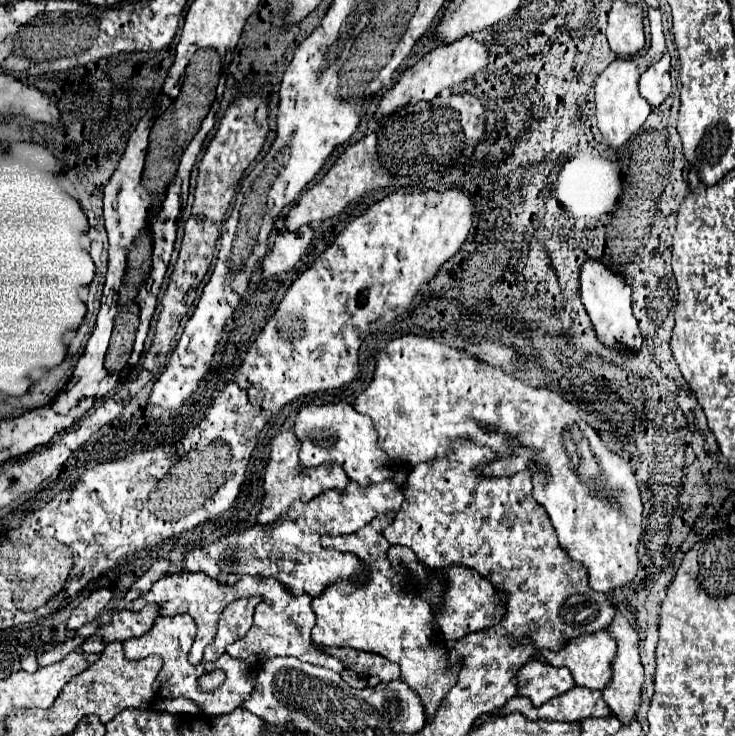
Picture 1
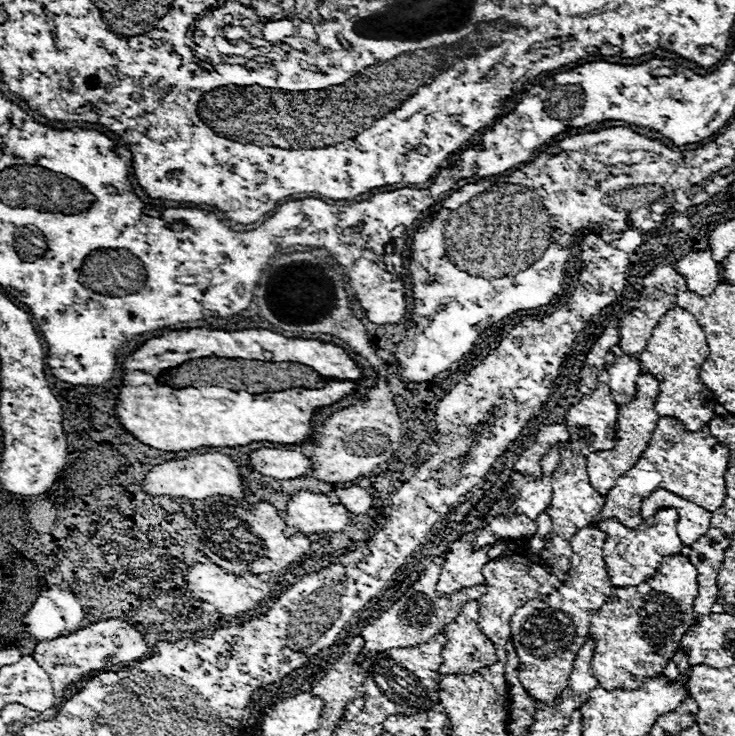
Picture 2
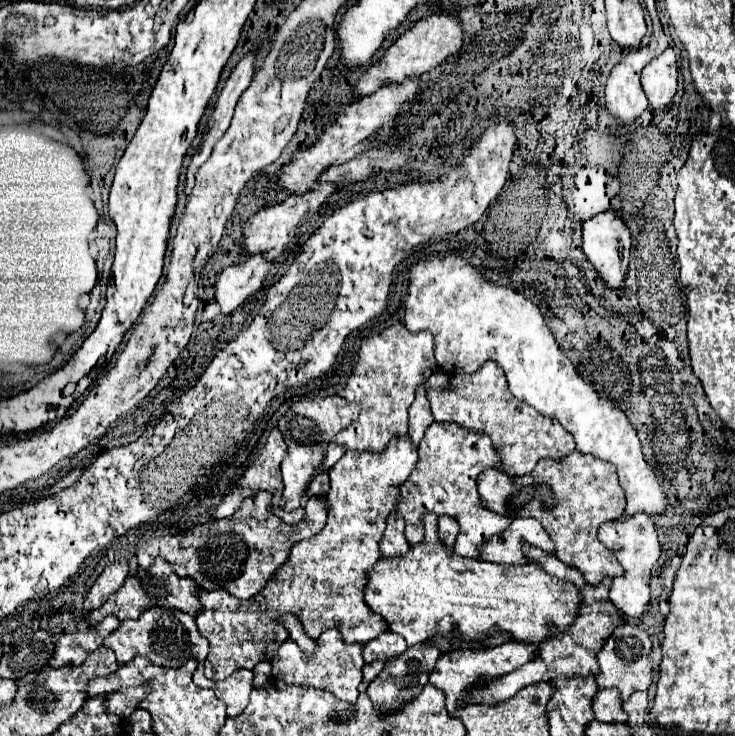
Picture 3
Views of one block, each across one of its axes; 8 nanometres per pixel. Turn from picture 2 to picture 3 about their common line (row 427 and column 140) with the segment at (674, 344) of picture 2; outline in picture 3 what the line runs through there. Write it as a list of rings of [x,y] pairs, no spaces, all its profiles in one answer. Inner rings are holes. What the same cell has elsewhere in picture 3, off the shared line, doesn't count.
[[[148,684],[138,686],[138,688],[120,690],[120,692],[108,692],[104,694],[104,706],[108,708],[108,712],[116,716],[128,718],[138,708],[140,700],[144,700],[146,694],[148,694]]]

